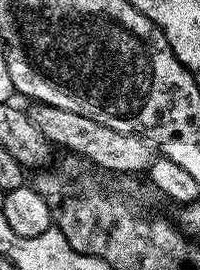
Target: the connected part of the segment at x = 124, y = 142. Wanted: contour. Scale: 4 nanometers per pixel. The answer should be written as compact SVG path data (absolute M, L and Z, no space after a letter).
M33 102L27 108L30 121L38 128L38 133L46 137L53 148L61 152L76 155L84 159L93 167L107 171L117 177L129 177L147 172L148 166L154 158L153 144L149 143L143 135L122 133L118 129L110 129L110 125L102 125L98 121L90 121L90 117L82 117L82 113L70 113L70 109L58 109L58 105L46 105Z

